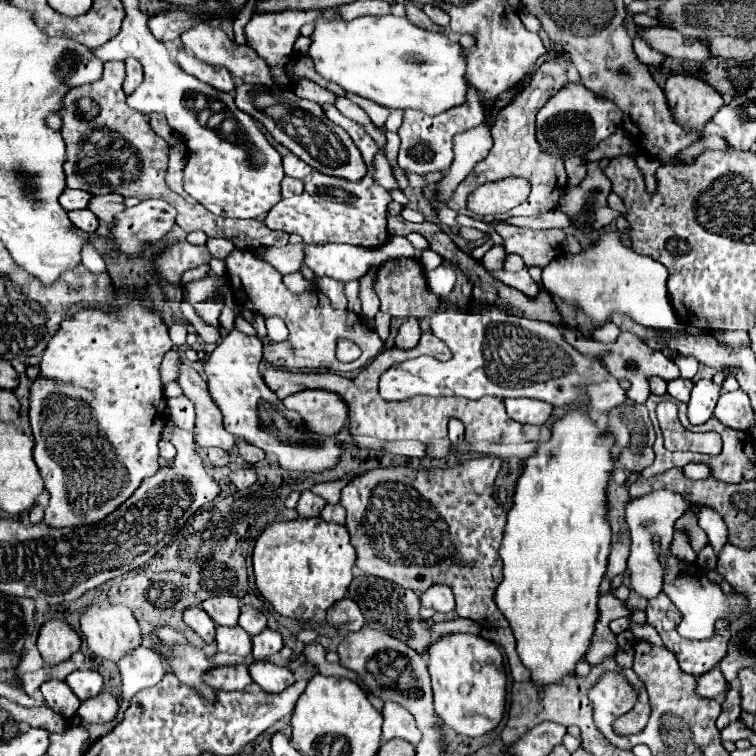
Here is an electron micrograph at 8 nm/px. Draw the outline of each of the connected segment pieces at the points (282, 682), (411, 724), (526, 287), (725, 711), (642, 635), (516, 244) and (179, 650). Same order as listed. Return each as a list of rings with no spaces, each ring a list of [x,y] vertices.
[[[254,662],[248,670],[252,680],[266,692],[280,692],[294,680],[294,674],[286,666],[276,666],[272,662]]]
[[[384,702],[382,716],[384,716],[382,736],[386,740],[402,738],[414,746],[420,742],[422,732],[418,730],[418,726],[416,726],[412,714],[408,714],[408,710],[404,710],[402,706],[396,706],[396,702]]]
[[[524,268],[524,270],[520,270],[520,272],[497,270],[490,271],[489,273],[496,278],[496,280],[504,282],[506,286],[512,286],[512,288],[520,290],[522,294],[526,294],[526,296],[530,296],[530,298],[538,296],[538,292],[540,292],[540,286],[530,278],[530,274],[528,274],[528,270],[526,270],[526,268]]]
[[[734,686],[734,688],[728,690],[728,694],[726,694],[724,702],[722,702],[722,714],[720,714],[718,722],[716,722],[716,726],[722,730],[728,724],[740,720],[740,712],[742,712],[740,710],[740,688]]]
[[[648,622],[642,625],[632,623],[630,630],[634,634],[636,640],[646,640],[650,642],[650,644],[658,647],[664,646],[658,632]]]
[[[494,226],[504,238],[506,254],[518,254],[524,258],[526,266],[548,266],[558,254],[566,234],[564,230],[528,230],[516,226]]]
[[[168,626],[158,628],[156,636],[162,640],[162,652],[168,658],[168,672],[174,672],[180,682],[200,690],[206,698],[214,698],[214,688],[202,682],[202,674],[214,668],[214,664],[208,662],[206,652],[202,648],[190,646],[180,632]]]

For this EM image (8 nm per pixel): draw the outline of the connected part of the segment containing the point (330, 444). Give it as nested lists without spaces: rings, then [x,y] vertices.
[[[230,330],[222,346],[216,346],[212,356],[204,362],[208,380],[208,394],[224,414],[224,428],[236,436],[272,454],[284,470],[296,472],[322,472],[334,466],[342,454],[340,444],[334,438],[312,434],[304,428],[302,418],[286,410],[282,400],[266,386],[260,374],[262,342],[256,336],[248,336],[240,330]]]

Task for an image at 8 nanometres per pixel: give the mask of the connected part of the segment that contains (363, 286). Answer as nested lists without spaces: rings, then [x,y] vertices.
[[[368,272],[364,278],[360,278],[360,300],[362,300],[362,316],[366,316],[368,320],[374,320],[374,316],[378,314],[378,296],[372,290],[372,280],[374,280],[374,272]]]

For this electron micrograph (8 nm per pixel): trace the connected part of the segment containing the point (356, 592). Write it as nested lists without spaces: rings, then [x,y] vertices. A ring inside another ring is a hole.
[[[358,576],[352,580],[350,588],[348,588],[348,596],[352,600],[358,602],[366,624],[374,630],[382,630],[386,634],[392,634],[404,642],[408,642],[408,646],[416,648],[416,652],[426,652],[426,646],[432,642],[430,640],[430,630],[426,628],[426,622],[420,618],[418,610],[420,610],[420,600],[412,590],[406,590],[394,582],[376,578],[376,576]]]

